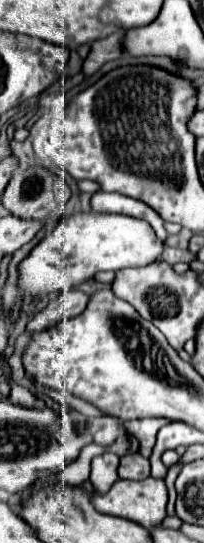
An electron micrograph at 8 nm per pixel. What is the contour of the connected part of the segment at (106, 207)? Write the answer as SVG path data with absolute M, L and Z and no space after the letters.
M97 191L91 197L91 211L93 213L119 213L119 215L127 215L127 217L135 217L135 219L145 219L161 241L165 241L165 237L167 237L163 219L153 209L149 209L149 205L145 205L143 201L131 199L127 195Z

